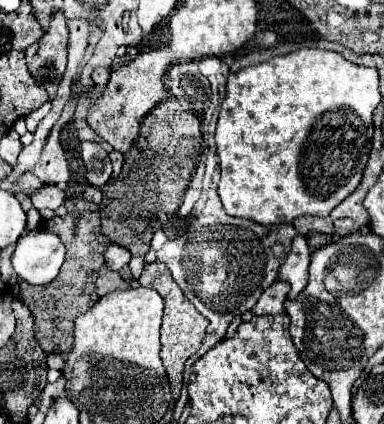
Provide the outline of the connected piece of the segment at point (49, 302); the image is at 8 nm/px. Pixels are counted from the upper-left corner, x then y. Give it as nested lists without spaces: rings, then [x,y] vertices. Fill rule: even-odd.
[[[66,213],[54,215],[44,223],[46,231],[56,233],[62,243],[68,247],[66,261],[58,273],[58,277],[42,287],[34,287],[26,281],[20,283],[20,301],[32,311],[36,321],[36,339],[46,353],[68,353],[72,349],[74,339],[74,319],[80,313],[86,313],[100,297],[94,291],[94,281],[98,279],[98,271],[104,265],[106,239],[100,233],[100,213]]]

